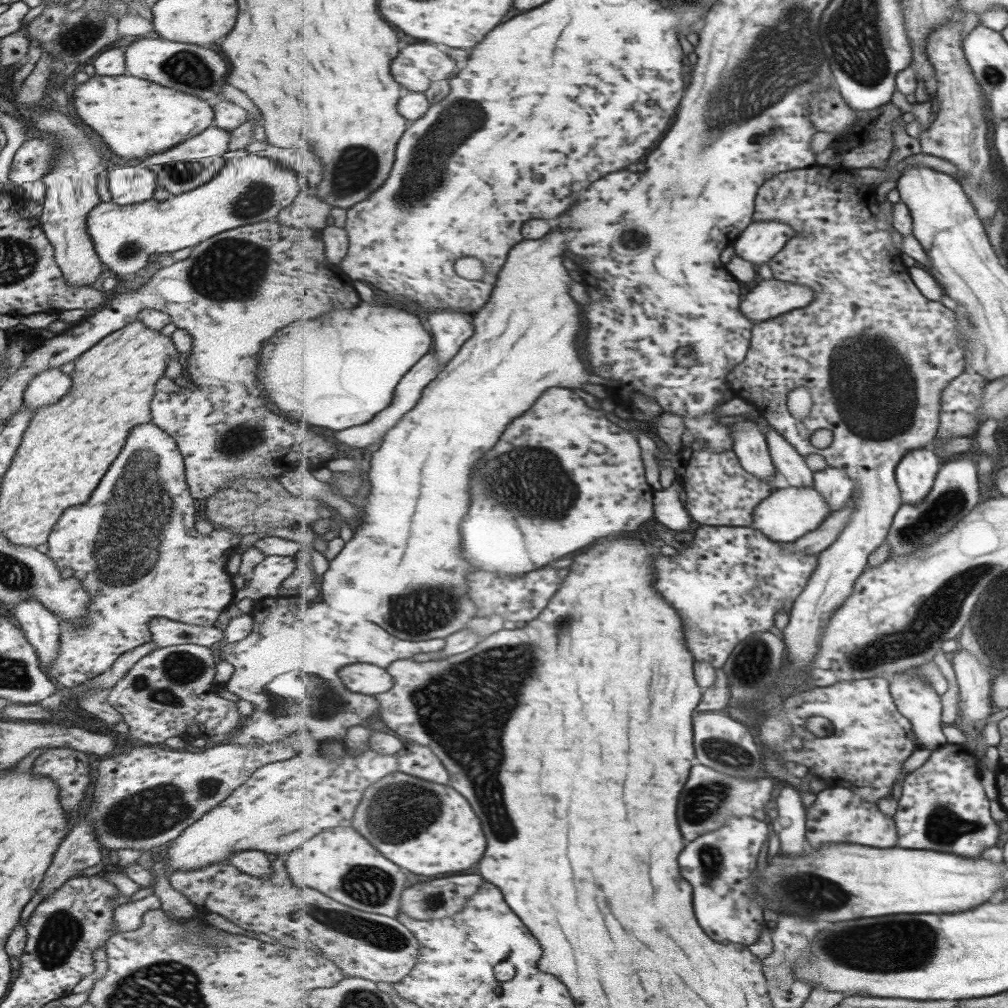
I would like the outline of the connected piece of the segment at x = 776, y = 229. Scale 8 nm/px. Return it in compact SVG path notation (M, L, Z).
M763 220L751 224L741 234L735 248L741 258L753 264L765 264L771 258L775 258L795 235L794 227L785 222Z

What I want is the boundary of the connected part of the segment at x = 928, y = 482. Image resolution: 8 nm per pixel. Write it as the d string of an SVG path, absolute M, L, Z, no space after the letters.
M923 447L907 454L898 465L896 478L904 504L916 505L930 496L942 469L937 455L932 447Z

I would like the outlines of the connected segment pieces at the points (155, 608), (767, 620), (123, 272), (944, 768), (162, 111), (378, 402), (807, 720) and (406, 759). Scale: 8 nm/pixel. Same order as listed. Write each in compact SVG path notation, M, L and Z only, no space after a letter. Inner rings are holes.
M151 422L134 426L129 431L124 445L121 447L119 456L113 460L113 464L103 474L103 477L99 480L99 484L97 484L93 493L90 494L90 497L83 504L73 505L67 510L63 510L57 522L50 528L48 537L46 538L47 552L44 555L50 558L51 562L59 569L71 568L73 570L72 577L79 580L79 585L89 595L89 602L86 606L86 621L82 625L77 625L76 630L74 630L74 626L71 623L59 620L61 630L58 638L59 644L55 658L46 668L48 676L50 675L51 678L55 678L61 686L73 688L73 686L78 685L82 681L88 681L94 676L105 672L123 652L149 642L151 637L146 622L150 618L161 617L175 622L182 622L183 624L211 626L221 612L233 605L235 588L231 582L231 575L225 570L225 562L237 548L239 536L227 528L217 528L209 534L200 534L195 531L194 526L193 498L191 498L187 484L185 483L181 454L177 451L174 440Z
M697 525L696 528L699 530L694 531L693 542L687 542L689 550L685 546L679 554L673 555L673 560L671 556L653 554L654 576L659 578L659 594L663 594L663 598L667 598L667 602L671 602L671 606L675 606L678 614L683 616L686 643L696 662L710 662L719 669L725 666L740 642L751 635L763 636L763 632L769 636L769 630L775 625L785 600L794 603L806 590L810 578L818 569L820 554L795 551L795 543L788 543L784 548L784 543L772 541L753 527Z
M249 154L223 160L219 172L201 186L189 192L175 194L163 201L149 199L143 202L119 206L118 204L100 202L86 214L86 231L100 262L105 264L111 275L124 278L140 268L147 266L149 256L171 254L177 250L194 247L214 234L228 231L238 226L274 219L276 214L291 204L298 195L311 193L310 181L303 186L293 170L286 169L273 159Z
M963 744L944 746L932 752L925 766L907 775L899 812L895 816L899 826L899 846L953 852L973 858L985 848L995 846L999 830L989 818L989 800L983 794L973 753L963 750ZM971 822L981 826L967 826Z
M93 76L73 90L75 114L121 158L145 158L211 126L212 101L181 94L131 76Z
M363 302L359 308L327 312L313 324L297 320L287 330L281 328L261 348L254 376L282 416L301 424L345 430L367 424L389 408L398 384L431 348L432 332L425 330L419 316Z
M881 676L791 695L777 715L763 720L757 741L760 746L779 752L783 761L813 769L819 778L833 779L835 774L841 778L845 774L855 776L857 782L865 784L865 800L877 802L893 792L895 782L903 774L903 762L921 748L914 727L895 704L890 683L891 678Z
M411 742L405 748L401 748L397 754L400 762L399 771L405 774L415 775L429 782L439 782L439 784L447 784L451 780L439 756L433 754L427 746Z

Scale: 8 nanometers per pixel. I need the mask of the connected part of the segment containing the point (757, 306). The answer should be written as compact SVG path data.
M763 280L753 292L747 294L743 310L747 310L747 318L760 322L759 326L762 326L769 318L777 318L795 308L809 306L814 298L814 290L810 286L803 286L802 283Z

